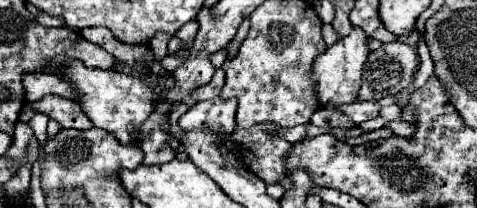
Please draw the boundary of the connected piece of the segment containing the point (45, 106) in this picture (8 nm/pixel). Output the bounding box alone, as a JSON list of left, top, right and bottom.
[33,96,91,128]

